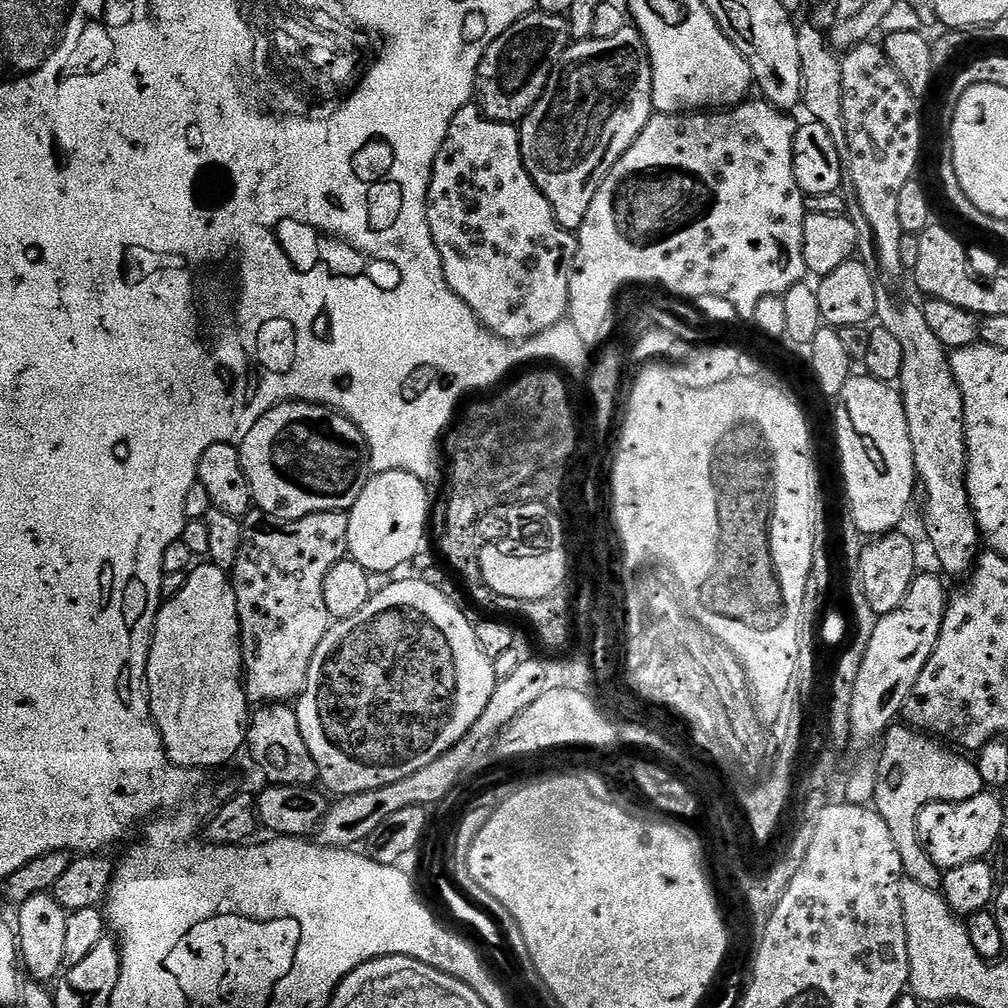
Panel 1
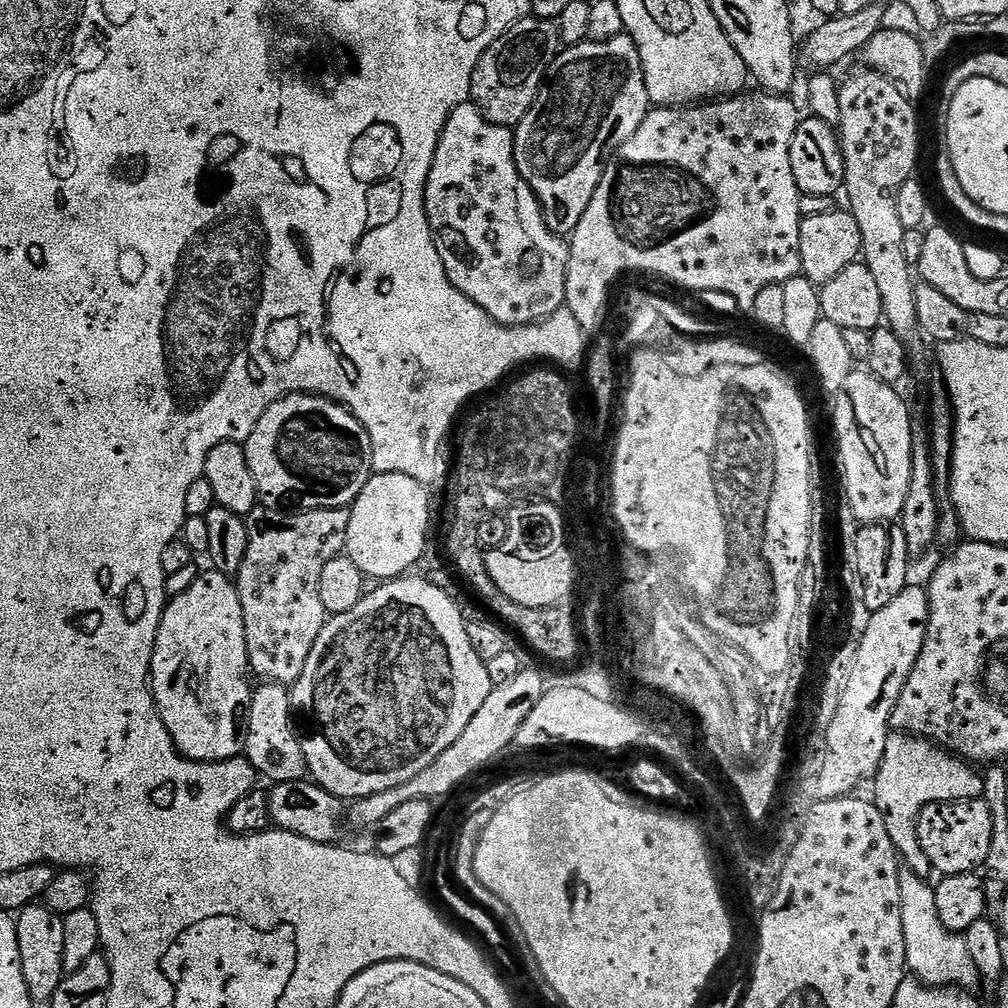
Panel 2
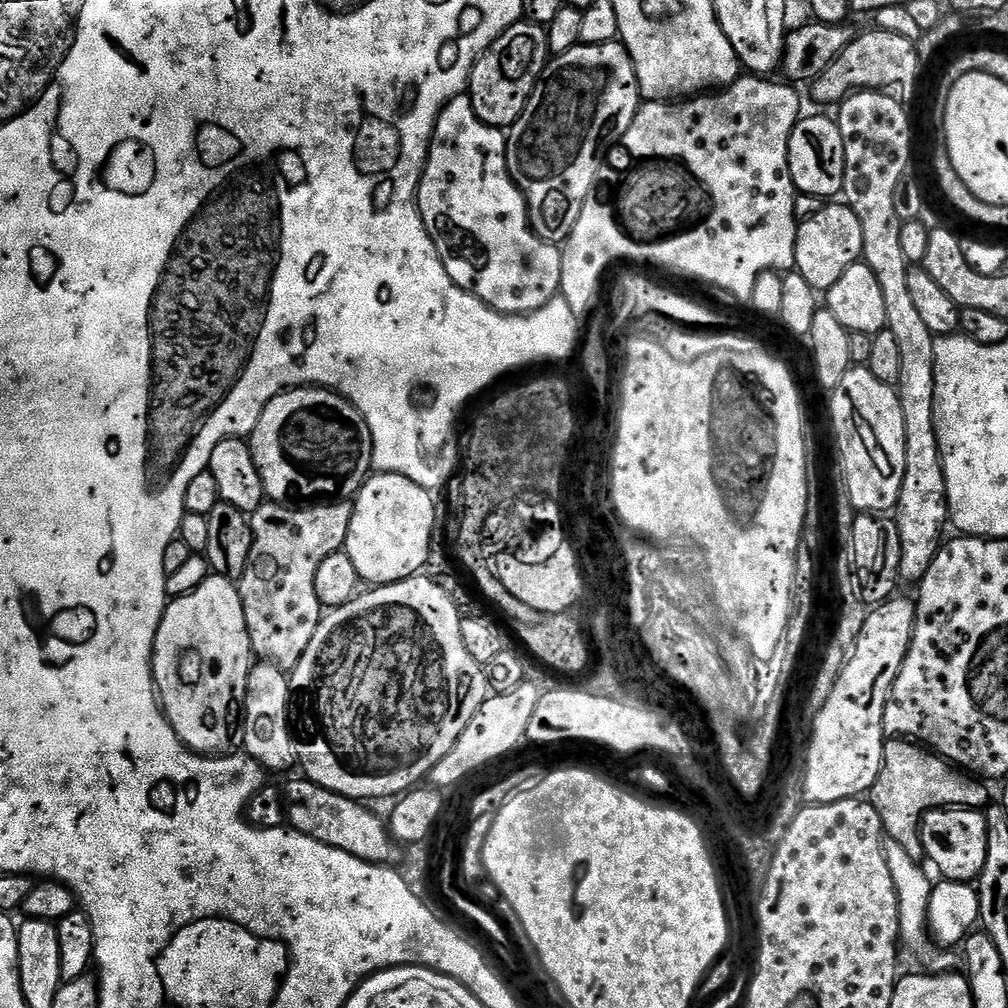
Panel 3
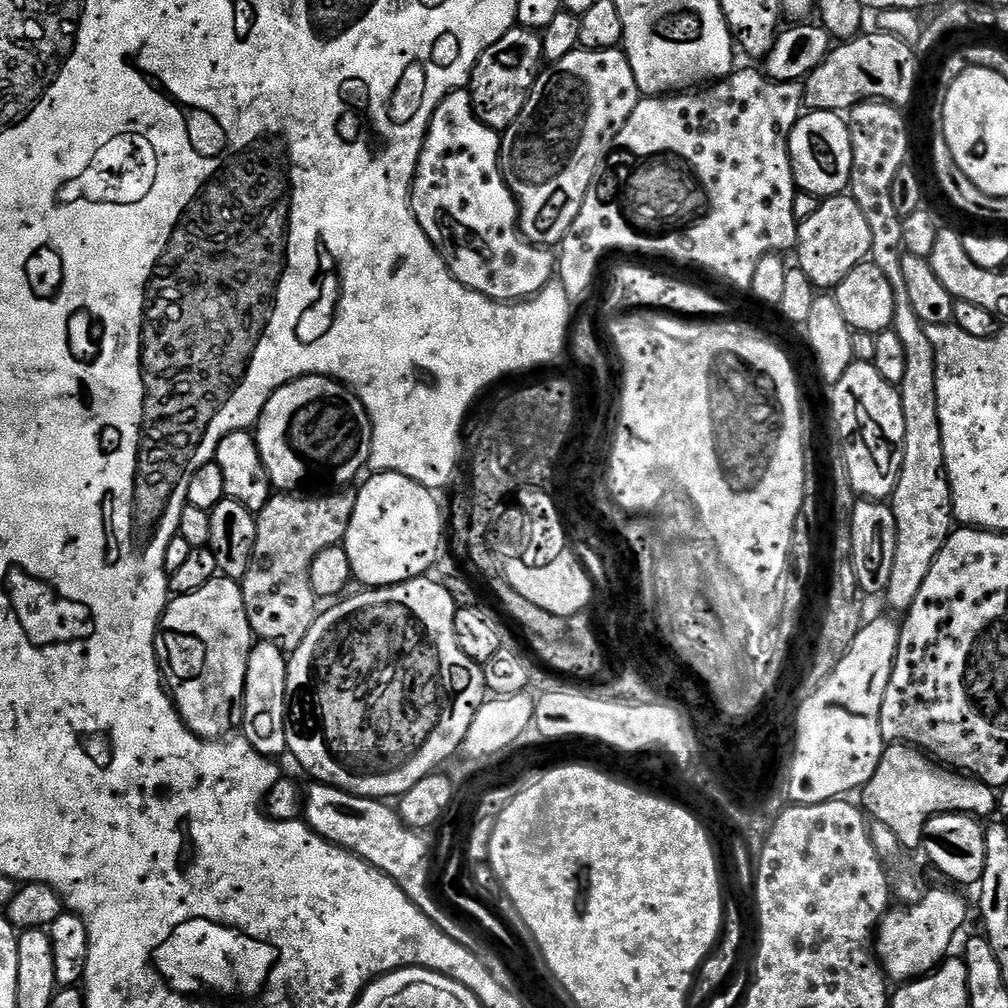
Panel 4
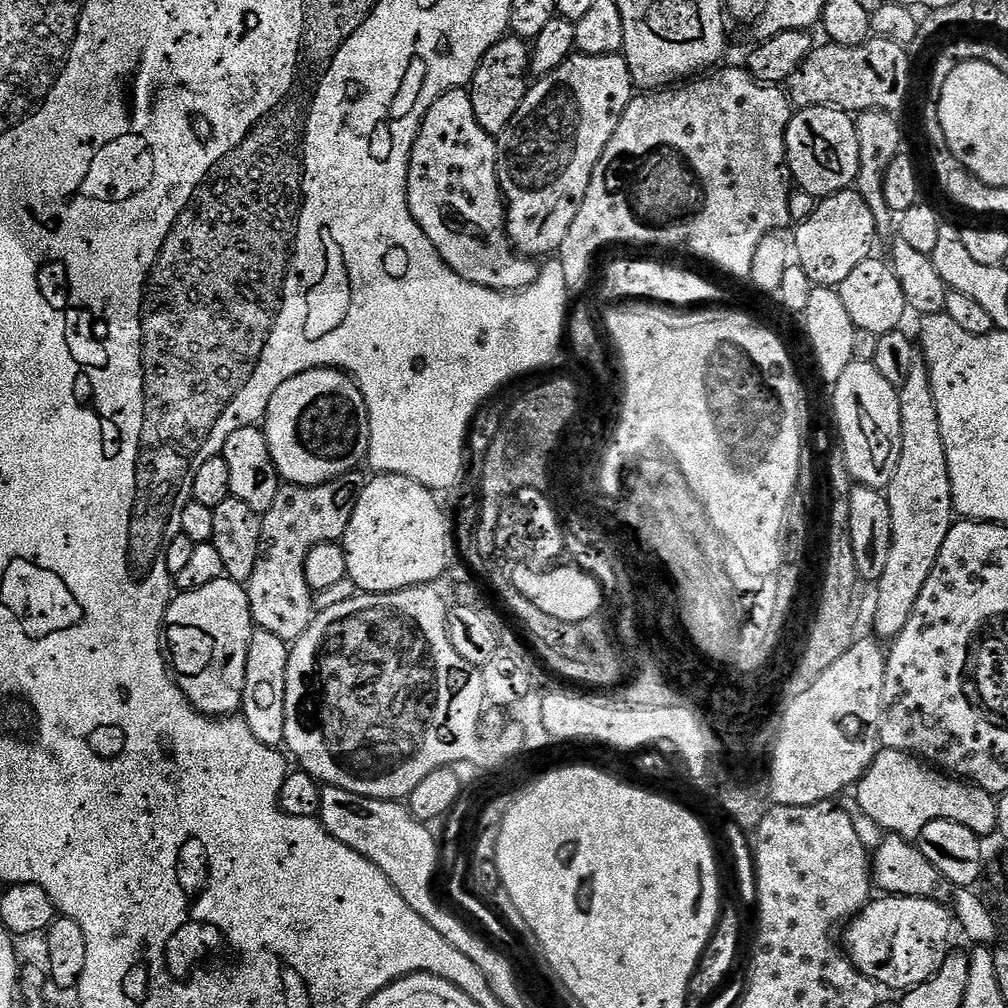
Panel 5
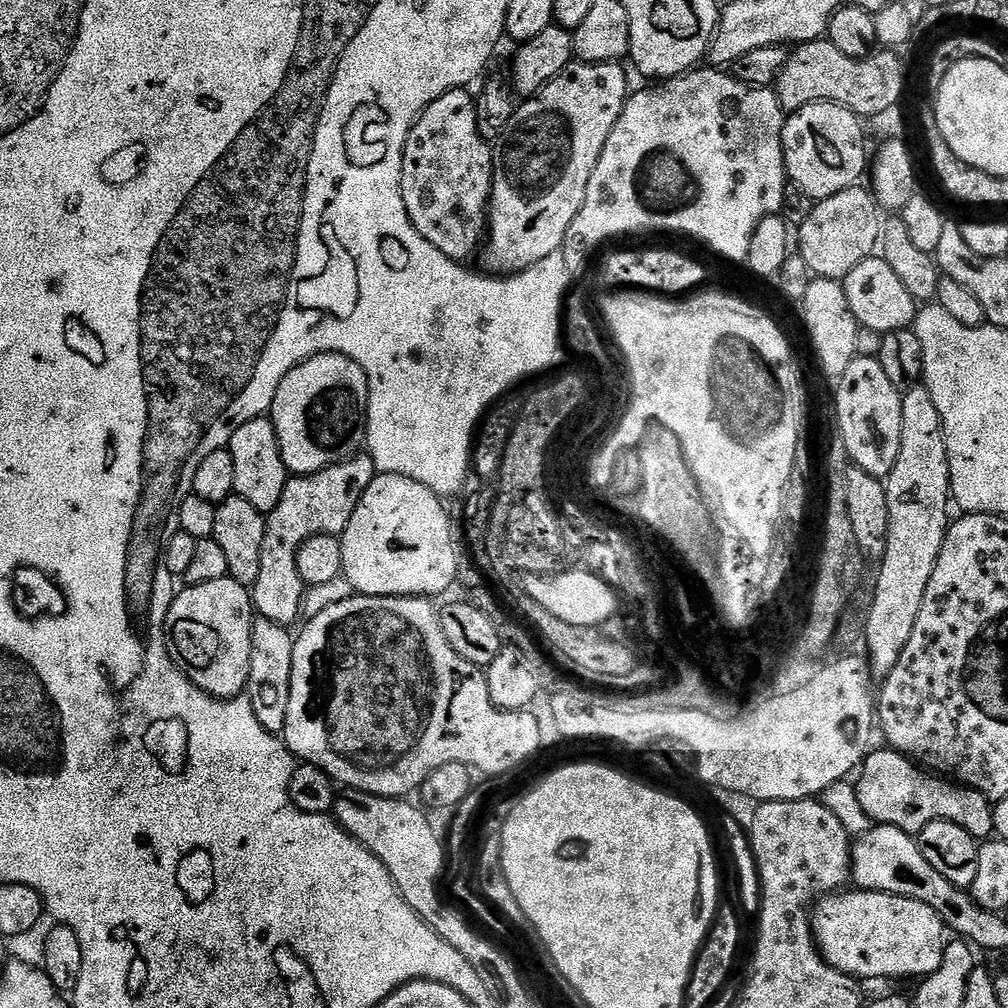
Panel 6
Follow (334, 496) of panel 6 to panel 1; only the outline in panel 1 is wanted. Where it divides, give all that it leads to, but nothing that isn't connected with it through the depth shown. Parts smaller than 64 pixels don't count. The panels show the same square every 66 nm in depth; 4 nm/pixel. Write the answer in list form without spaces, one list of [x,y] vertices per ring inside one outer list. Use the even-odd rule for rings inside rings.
[[[253,510],[243,517],[244,541],[242,550],[238,554],[238,562],[230,569],[232,577],[232,589],[236,592],[236,601],[238,602],[238,618],[240,619],[240,649],[244,655],[244,690],[248,694],[248,699],[253,705],[267,706],[269,704],[288,704],[299,700],[304,692],[304,687],[310,674],[310,662],[318,650],[318,644],[322,638],[326,638],[330,625],[333,623],[332,616],[326,610],[326,594],[324,593],[324,583],[326,574],[337,564],[339,560],[348,556],[348,531],[350,522],[348,521],[348,512],[319,512],[310,514],[306,518],[297,520],[283,520],[274,518],[270,514]]]

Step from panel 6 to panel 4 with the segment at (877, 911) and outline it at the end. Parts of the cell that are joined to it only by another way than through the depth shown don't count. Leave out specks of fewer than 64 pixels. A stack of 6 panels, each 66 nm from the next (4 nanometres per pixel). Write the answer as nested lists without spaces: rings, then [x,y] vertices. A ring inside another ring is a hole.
[[[936,888],[933,892],[925,891],[915,904],[903,910],[905,912],[889,911],[880,921],[878,935],[874,940],[874,951],[884,975],[896,982],[915,980],[936,971],[951,953],[948,951],[952,948],[952,939],[959,934],[960,927],[968,916],[963,898],[944,888]]]

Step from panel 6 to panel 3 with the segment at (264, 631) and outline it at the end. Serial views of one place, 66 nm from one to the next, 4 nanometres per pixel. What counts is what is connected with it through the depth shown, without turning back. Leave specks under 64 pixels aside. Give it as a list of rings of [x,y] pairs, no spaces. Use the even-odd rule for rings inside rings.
[[[263,662],[253,663],[246,686],[244,719],[242,721],[242,748],[269,773],[284,772],[297,763],[296,742],[290,727],[288,705],[292,690],[285,669]]]

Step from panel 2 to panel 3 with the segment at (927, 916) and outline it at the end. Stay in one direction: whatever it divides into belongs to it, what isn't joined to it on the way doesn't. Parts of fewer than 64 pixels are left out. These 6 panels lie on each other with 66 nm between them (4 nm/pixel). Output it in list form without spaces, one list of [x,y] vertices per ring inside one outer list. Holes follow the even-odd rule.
[[[885,839],[884,853],[886,862],[890,866],[890,878],[894,878],[894,890],[898,894],[898,914],[900,915],[900,938],[910,951],[916,955],[916,960],[921,964],[921,969],[929,973],[951,972],[957,967],[958,956],[952,950],[945,950],[937,946],[930,939],[929,929],[926,927],[926,917],[928,914],[928,900],[932,896],[934,887],[933,881],[928,881],[928,876],[919,868],[917,857],[906,854],[898,842]]]

